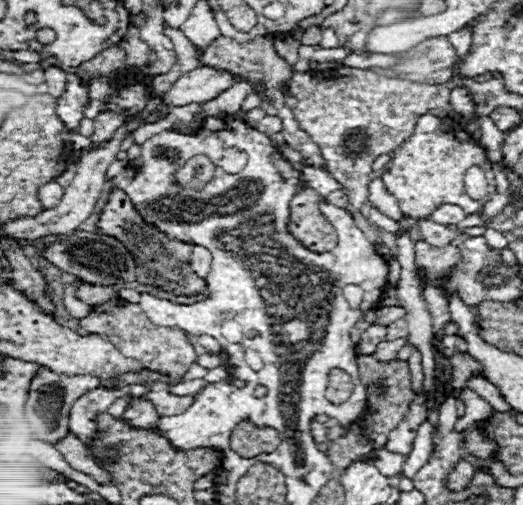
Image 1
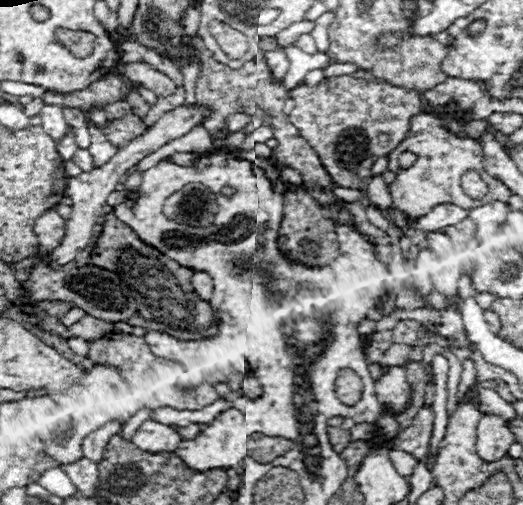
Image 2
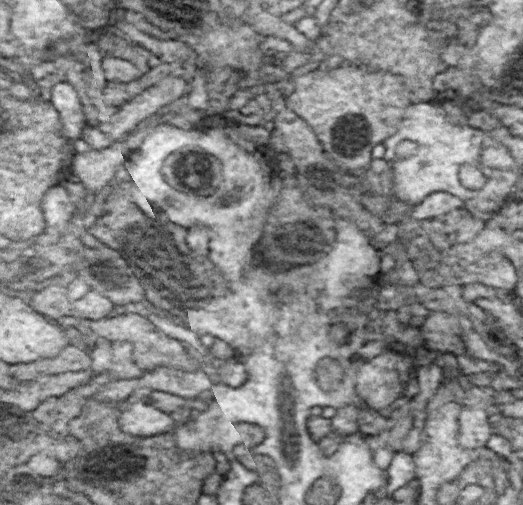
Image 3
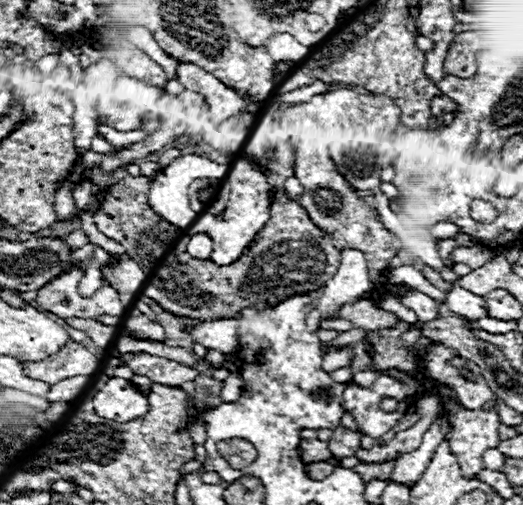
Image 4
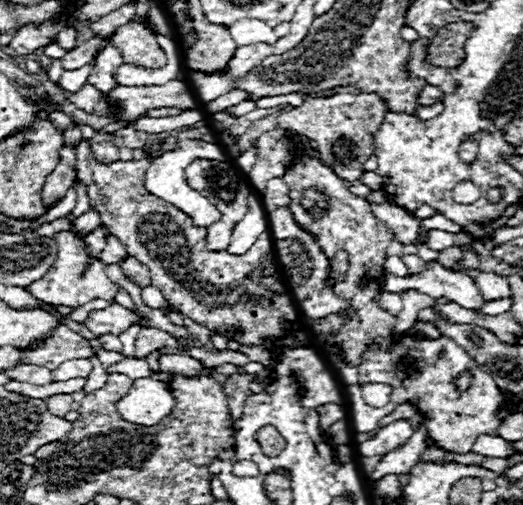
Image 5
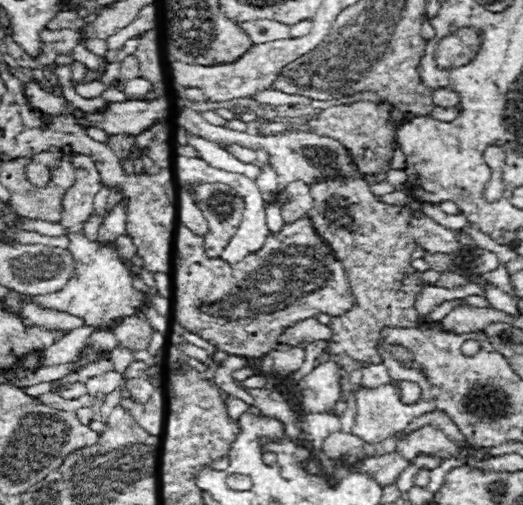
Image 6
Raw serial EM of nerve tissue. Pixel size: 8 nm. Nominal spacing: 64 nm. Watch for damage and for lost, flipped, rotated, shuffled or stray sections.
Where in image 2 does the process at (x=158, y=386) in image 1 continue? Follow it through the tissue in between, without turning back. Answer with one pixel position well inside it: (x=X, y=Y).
(x=187, y=432)

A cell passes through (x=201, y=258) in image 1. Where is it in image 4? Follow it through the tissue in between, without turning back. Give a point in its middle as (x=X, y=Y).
(x=200, y=245)

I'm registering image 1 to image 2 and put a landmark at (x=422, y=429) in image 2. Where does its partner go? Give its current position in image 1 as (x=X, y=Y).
(x=407, y=430)

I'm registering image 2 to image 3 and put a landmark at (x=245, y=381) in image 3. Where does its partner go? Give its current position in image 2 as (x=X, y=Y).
(x=264, y=395)

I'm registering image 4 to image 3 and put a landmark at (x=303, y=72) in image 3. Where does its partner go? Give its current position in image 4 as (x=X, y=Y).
(x=300, y=87)

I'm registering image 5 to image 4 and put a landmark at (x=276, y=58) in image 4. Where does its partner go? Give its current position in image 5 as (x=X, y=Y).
(x=244, y=45)

